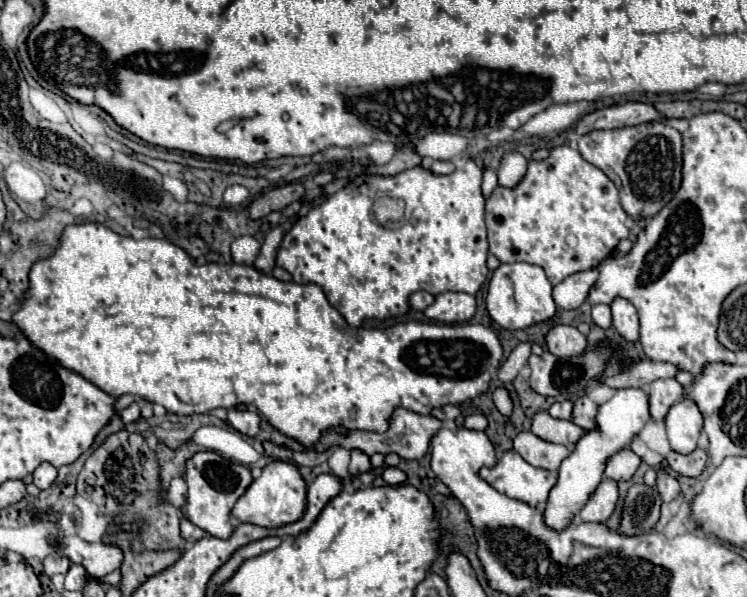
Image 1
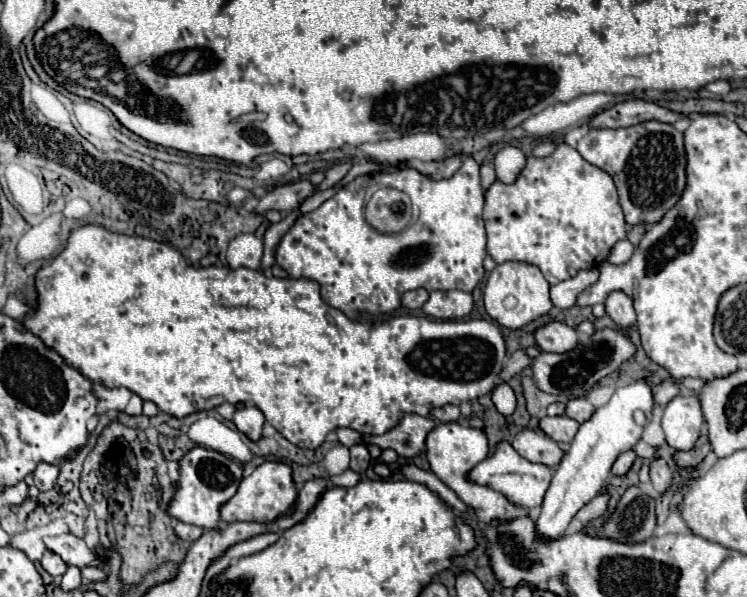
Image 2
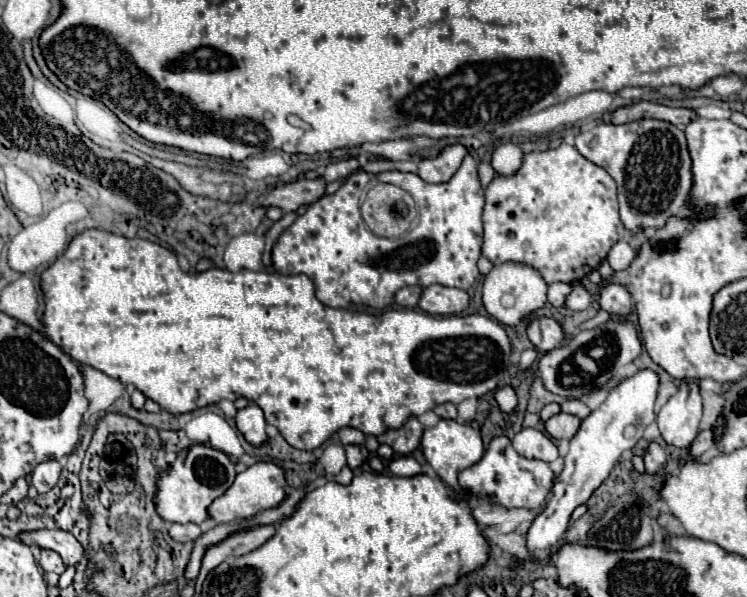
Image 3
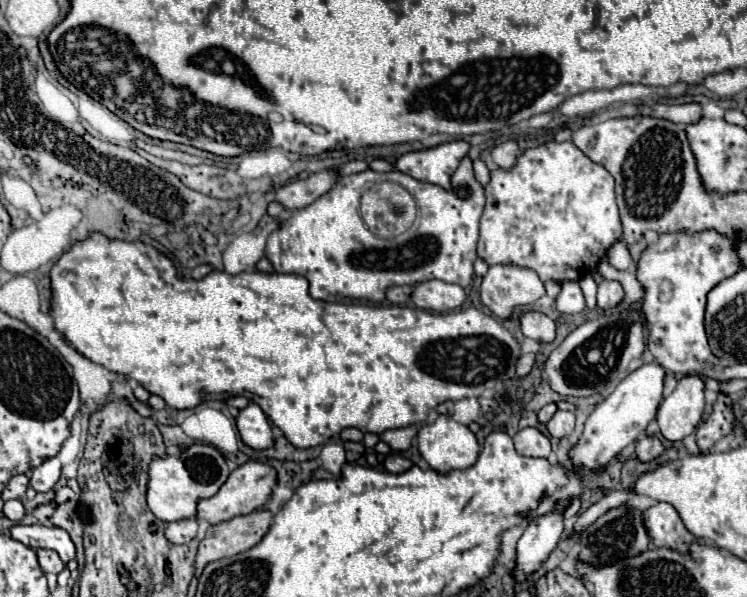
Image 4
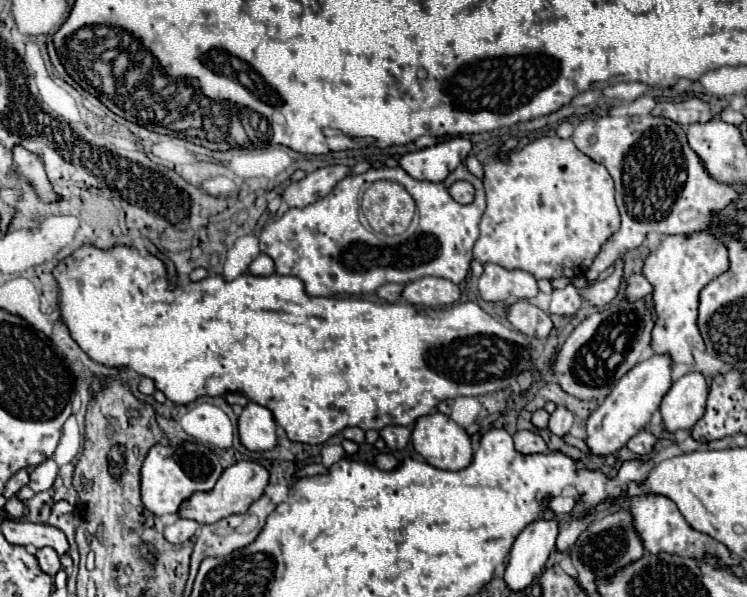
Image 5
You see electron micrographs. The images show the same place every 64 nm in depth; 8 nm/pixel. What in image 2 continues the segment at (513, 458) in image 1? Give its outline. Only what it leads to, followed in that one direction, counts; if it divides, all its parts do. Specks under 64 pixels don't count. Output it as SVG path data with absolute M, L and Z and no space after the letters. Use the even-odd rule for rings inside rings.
M500 442L496 452L492 456L488 456L484 462L480 462L468 474L468 478L504 494L514 504L520 504L524 508L534 508L534 506L542 504L544 494L546 494L546 490L550 486L550 480L552 480L552 472L544 464L532 464L526 458L522 458L508 442Z

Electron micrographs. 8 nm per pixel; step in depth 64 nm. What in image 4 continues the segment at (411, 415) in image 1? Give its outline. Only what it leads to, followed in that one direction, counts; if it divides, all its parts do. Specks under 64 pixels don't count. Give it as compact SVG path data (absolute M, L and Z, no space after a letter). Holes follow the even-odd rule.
M408 426L408 428L396 428L396 430L388 430L380 434L380 440L386 442L394 452L404 452L410 448L412 440L418 434L418 426Z

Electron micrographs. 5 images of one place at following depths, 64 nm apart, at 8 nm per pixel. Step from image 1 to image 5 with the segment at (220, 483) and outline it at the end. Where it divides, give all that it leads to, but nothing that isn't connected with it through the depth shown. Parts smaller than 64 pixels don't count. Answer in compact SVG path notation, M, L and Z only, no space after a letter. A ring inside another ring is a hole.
M186 442L176 448L170 444L156 444L142 464L142 502L154 516L178 514L180 504L196 492L210 492L220 480L224 468L216 452L200 442Z

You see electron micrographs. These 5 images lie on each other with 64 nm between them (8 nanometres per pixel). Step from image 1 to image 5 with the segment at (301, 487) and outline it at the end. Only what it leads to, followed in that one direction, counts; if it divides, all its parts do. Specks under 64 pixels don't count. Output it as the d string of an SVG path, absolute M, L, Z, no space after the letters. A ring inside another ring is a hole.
M250 460L236 462L234 466L224 470L224 474L220 476L220 480L218 480L218 484L214 486L212 492L192 494L192 498L182 504L178 516L196 520L198 524L214 524L216 520L222 520L224 516L246 512L252 506L252 502L256 502L264 494L266 486L268 486L268 480L270 480L270 472L262 464L250 462Z

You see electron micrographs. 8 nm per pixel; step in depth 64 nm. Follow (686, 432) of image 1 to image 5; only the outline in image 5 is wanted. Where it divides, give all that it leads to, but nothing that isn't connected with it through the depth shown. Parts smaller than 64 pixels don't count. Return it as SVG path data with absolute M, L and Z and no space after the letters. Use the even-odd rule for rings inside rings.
M688 372L672 384L660 404L664 428L668 432L690 430L704 416L704 400L708 396L706 378L700 372Z

